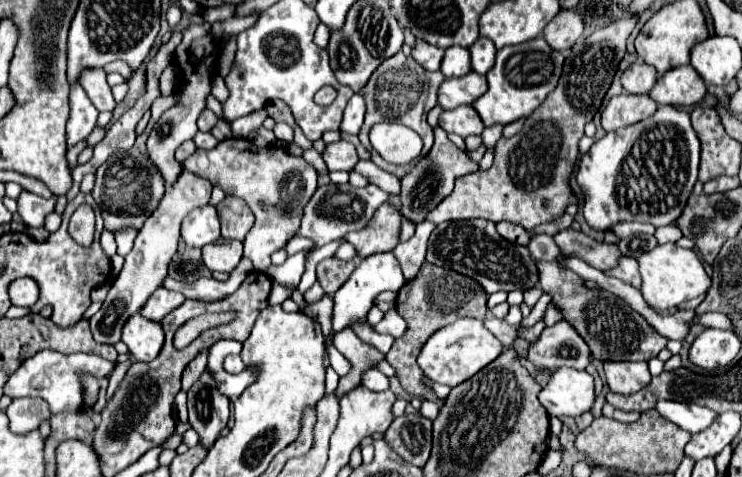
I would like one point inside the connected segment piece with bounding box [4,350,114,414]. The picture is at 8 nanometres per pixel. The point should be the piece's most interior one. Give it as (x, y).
(50, 375)

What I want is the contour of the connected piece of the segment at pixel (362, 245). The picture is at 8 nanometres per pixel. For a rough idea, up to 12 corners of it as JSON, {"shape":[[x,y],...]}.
{"shape":[[386,202],[364,230],[344,238],[358,258],[392,252],[400,212]]}

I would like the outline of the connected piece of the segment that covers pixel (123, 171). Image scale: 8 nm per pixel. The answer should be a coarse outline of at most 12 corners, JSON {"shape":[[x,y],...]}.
{"shape":[[148,130],[96,172],[104,228],[146,222],[164,178],[146,152]]}

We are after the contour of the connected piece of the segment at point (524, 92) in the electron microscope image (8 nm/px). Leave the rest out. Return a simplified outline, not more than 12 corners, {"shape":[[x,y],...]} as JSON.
{"shape":[[544,38],[498,50],[472,104],[484,126],[530,116],[564,56]]}

